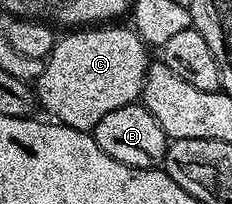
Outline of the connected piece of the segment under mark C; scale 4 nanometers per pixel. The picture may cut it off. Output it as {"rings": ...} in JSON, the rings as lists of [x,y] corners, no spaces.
{"rings":[[[90,26],[85,30],[70,30],[63,40],[61,37],[55,43],[36,81],[36,100],[40,108],[47,112],[47,117],[81,132],[90,132],[96,122],[104,118],[104,114],[112,114],[112,110],[120,110],[120,106],[128,106],[141,97],[146,72],[152,63],[152,57],[146,53],[149,52],[148,45],[134,33],[133,27],[114,27],[118,26]]]}

